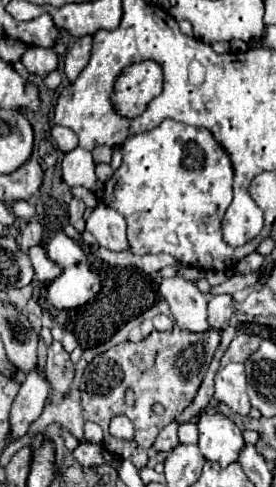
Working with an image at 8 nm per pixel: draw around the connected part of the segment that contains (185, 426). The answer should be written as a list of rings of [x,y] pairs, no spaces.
[[[182,423],[178,427],[178,439],[182,445],[196,445],[198,443],[198,429],[194,423]]]

